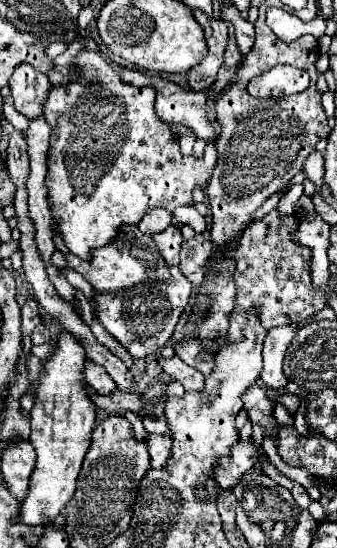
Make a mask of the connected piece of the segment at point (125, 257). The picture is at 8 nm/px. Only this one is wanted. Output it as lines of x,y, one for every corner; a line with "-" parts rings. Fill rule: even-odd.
123,227
123,231
119,231
119,237
115,243
107,245
107,247
99,247
93,251
93,259
91,261
81,261
73,255
69,255
67,247
63,247
63,241
59,239
59,231
55,231
55,245
59,251
65,253
67,263
81,273
95,291
99,293
115,293
119,289
127,289
139,283
155,283
155,281
171,281
169,277
169,269
165,265
165,259
161,257
157,245
153,243
151,235
141,233
137,227

